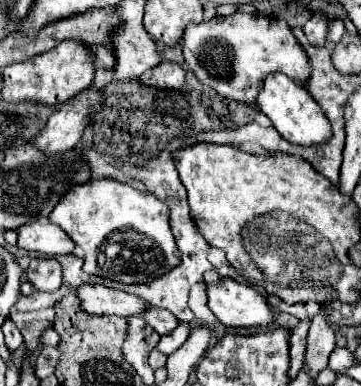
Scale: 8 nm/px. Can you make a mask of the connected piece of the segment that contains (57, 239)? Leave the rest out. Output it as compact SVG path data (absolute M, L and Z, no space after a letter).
M111 178L91 180L85 186L73 186L73 190L67 192L55 206L49 220L53 224L31 222L21 226L17 246L47 256L65 256L71 254L77 244L85 252L83 270L87 274L123 284L151 282L153 278L161 278L161 274L173 270L179 262L177 244L169 226L169 208L165 202Z

